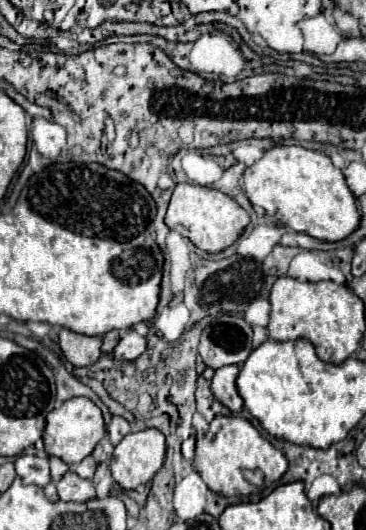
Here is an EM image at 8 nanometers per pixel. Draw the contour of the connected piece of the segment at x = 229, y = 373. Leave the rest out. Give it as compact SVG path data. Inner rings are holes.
M228 365L222 367L214 373L212 381L210 381L210 391L214 395L216 401L220 401L224 407L228 407L230 411L240 411L242 409L242 399L236 391L236 377L238 377L240 367L238 365Z

